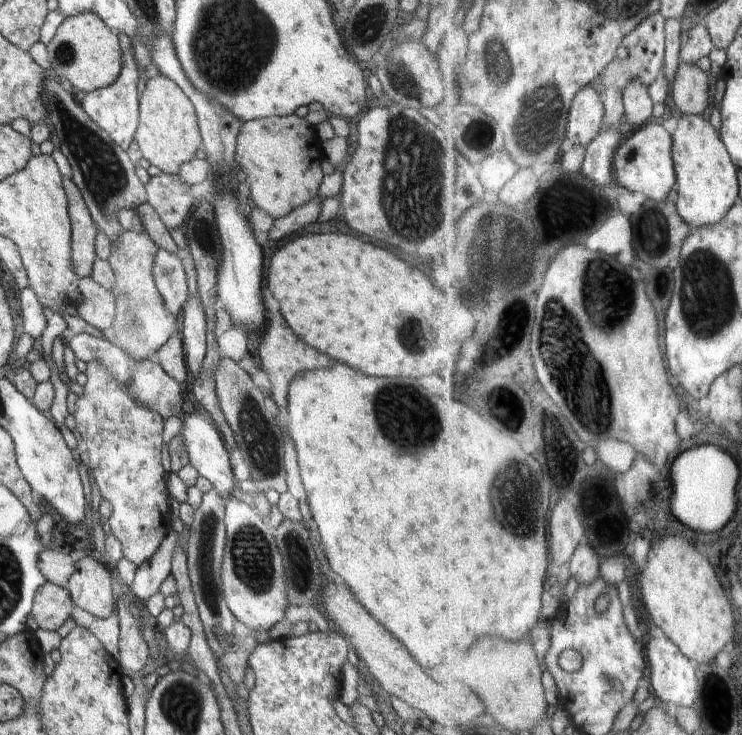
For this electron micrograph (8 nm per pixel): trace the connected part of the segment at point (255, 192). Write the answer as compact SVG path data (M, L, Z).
M293 114L251 120L244 123L236 140L234 160L236 166L239 166L238 170L240 169L246 175L245 180L250 190L249 200L254 206L264 210L272 220L288 216L292 210L304 206L306 202L310 202L317 196L318 188L324 178L320 166L325 156L320 147L321 140L316 134L316 129L306 118Z

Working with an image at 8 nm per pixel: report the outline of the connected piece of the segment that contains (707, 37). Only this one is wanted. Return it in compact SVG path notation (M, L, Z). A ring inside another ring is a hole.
M699 24L694 30L683 32L682 60L688 64L698 64L717 48L706 24Z

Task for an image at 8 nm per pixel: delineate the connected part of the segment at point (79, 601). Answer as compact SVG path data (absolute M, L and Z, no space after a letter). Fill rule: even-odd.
M91 556L79 560L67 589L76 606L101 619L112 616L116 601L112 594L111 569L106 562L100 563Z

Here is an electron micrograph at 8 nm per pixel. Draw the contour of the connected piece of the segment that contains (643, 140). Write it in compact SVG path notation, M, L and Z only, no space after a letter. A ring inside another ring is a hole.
M650 122L629 132L616 154L616 178L629 192L643 192L650 200L666 202L678 183L674 133L660 122Z

